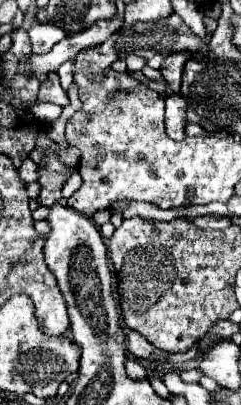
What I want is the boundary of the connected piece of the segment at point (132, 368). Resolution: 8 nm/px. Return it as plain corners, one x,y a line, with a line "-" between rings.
127,361
127,363
125,363
125,367
127,367
127,375
129,375
133,381
141,381
141,379
145,379
145,377
147,377
147,373
145,373
145,369
143,369
143,365
141,365
141,363

